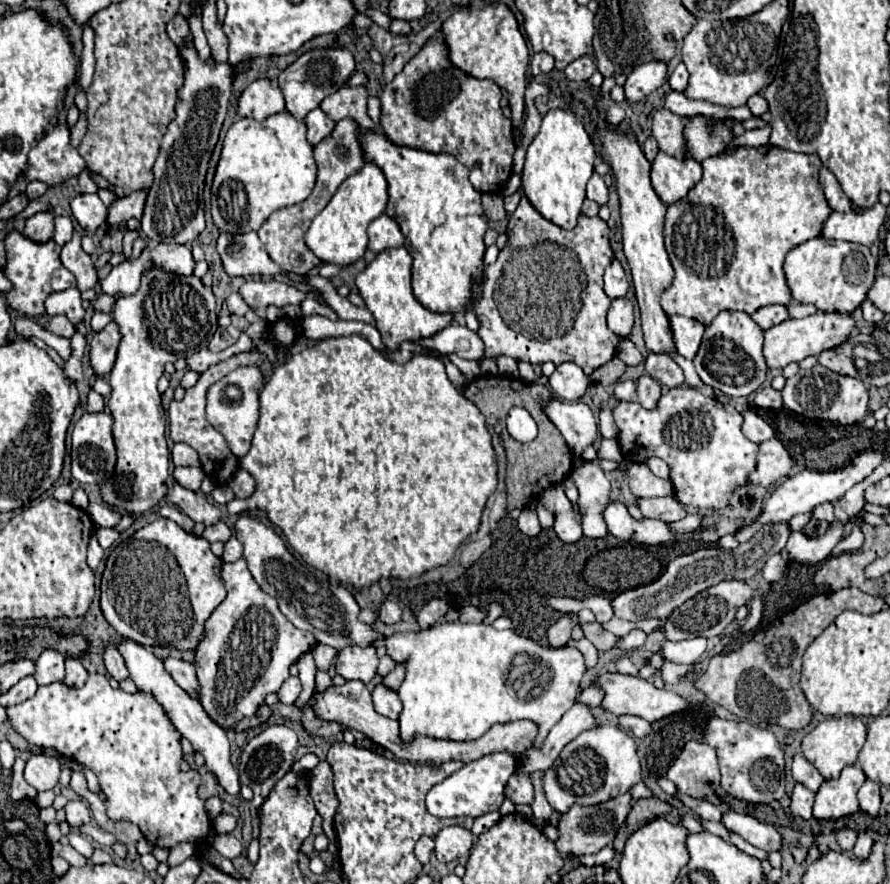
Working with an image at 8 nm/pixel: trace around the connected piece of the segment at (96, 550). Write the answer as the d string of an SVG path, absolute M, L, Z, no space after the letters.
M95 526L94 533L89 541L87 548L87 563L91 569L96 569L100 561L104 557L104 550L98 543L97 531L99 526Z

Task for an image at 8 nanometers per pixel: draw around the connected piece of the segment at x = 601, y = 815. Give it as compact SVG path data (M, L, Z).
M630 793L614 797L602 805L592 805L592 807L574 805L574 809L570 809L570 813L566 813L558 819L558 831L560 831L560 839L556 841L558 851L562 855L566 855L566 853L574 853L574 855L598 853L602 847L606 847L614 841L616 831L626 821L626 815L630 813L630 809L632 809L632 795Z

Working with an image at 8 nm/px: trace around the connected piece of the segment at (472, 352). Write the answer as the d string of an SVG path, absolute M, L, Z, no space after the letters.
M452 323L450 327L436 333L434 337L422 339L418 343L424 347L430 347L430 349L436 349L442 355L456 353L462 359L476 359L478 361L484 353L482 339L474 331L470 331L466 325L458 325L458 323Z

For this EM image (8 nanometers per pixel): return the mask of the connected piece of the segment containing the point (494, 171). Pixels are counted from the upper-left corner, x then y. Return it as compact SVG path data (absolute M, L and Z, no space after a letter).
M432 37L416 57L412 57L404 69L392 79L392 83L388 83L380 95L380 105L382 105L382 113L380 113L380 127L382 131L386 133L386 137L396 143L396 145L406 145L406 147L416 147L416 149L424 149L424 151L432 151L432 153L450 153L454 155L462 165L466 165L470 169L470 181L474 185L476 191L480 193L502 193L500 189L506 185L506 181L510 179L510 173L512 173L512 155L514 155L514 137L512 137L512 121L508 117L504 117L504 113L500 111L500 87L492 81L492 79L474 79L466 73L462 73L460 69L456 69L450 61L448 61L448 53L446 53L446 47L444 47L444 41L440 37Z

